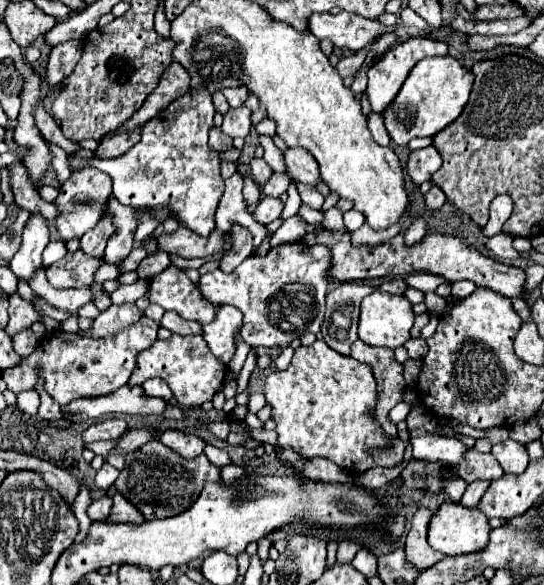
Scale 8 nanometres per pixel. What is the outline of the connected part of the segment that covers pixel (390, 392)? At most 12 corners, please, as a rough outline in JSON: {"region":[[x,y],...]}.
{"region":[[352,344],[352,358],[372,368],[378,384],[376,418],[388,436],[388,412],[404,398],[402,364],[394,350]]}

